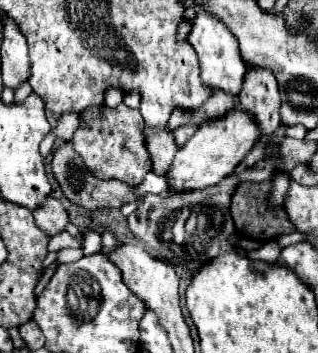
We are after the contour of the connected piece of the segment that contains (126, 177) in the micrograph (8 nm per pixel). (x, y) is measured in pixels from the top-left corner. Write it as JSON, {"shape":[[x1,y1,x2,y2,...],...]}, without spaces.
{"shape":[[120,104,118,108,108,106,94,106,82,112,82,126,74,134,74,150,84,158,86,166,96,178,102,180,120,180,128,186,138,186,144,176,152,170,150,156,144,146,144,120,138,110,130,110,128,106]]}

